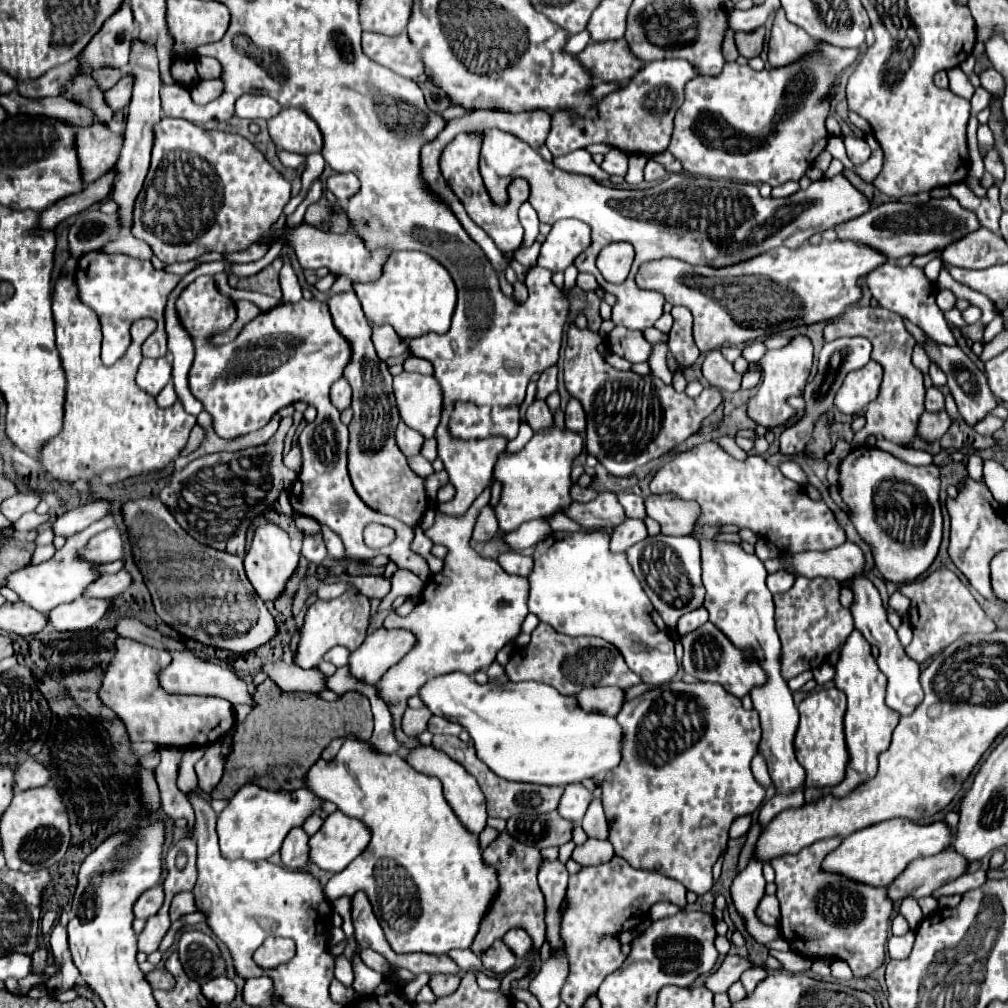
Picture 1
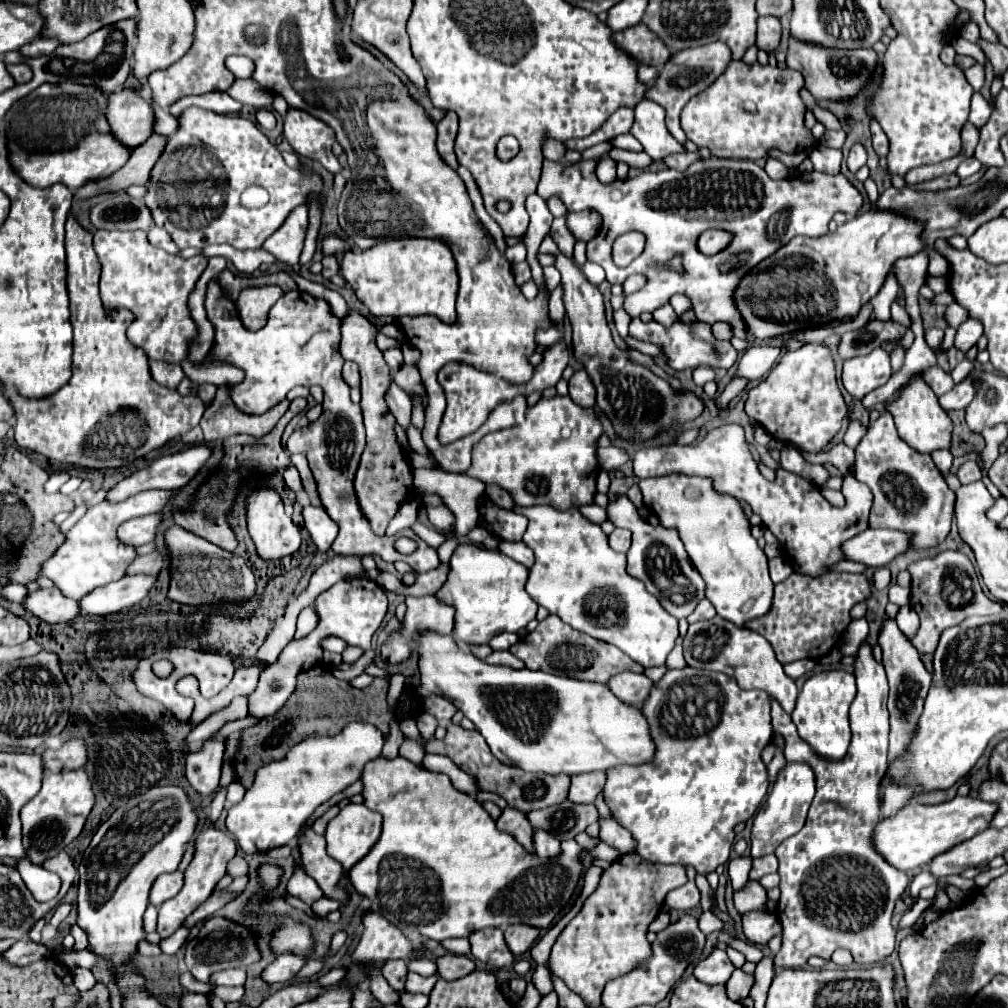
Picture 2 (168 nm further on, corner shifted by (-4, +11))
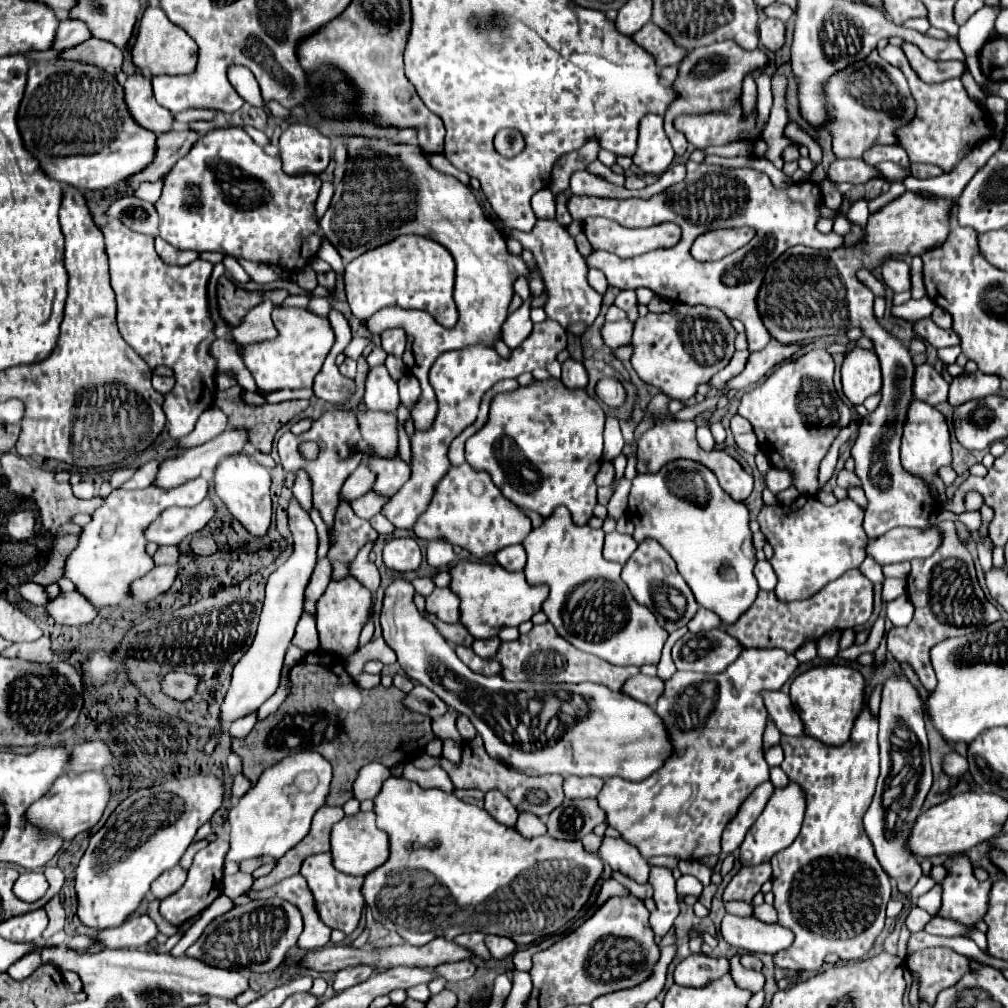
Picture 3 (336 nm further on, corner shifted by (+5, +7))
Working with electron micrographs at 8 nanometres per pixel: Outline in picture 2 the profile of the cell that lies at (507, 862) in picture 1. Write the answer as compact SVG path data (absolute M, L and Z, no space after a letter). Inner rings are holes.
M506 806L500 814L500 818L496 820L498 828L504 830L504 832L510 832L528 852L534 852L534 844L532 844L532 824L528 822L526 814L512 808L512 806Z

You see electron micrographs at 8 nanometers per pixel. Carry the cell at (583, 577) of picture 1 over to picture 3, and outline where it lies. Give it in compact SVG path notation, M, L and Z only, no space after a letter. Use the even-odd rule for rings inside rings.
M555 508L539 528L529 532L523 548L527 552L523 574L531 586L549 586L543 612L567 642L615 666L659 664L661 648L669 634L657 624L653 612L633 598L627 584L619 578L621 564L601 556L603 530L577 526L567 508Z

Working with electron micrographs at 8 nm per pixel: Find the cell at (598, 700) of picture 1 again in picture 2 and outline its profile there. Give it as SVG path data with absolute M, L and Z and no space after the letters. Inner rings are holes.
M622 672L618 676L614 676L614 680L608 682L608 688L622 700L622 702L630 702L634 706L640 706L650 690L652 690L652 680L644 674L636 674L636 672Z

